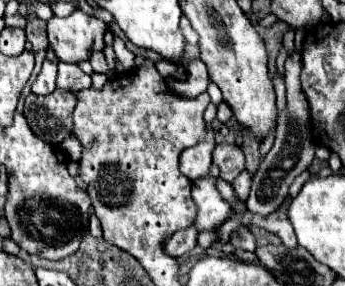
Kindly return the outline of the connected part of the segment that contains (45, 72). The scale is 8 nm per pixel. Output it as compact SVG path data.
M49 59L43 61L43 69L41 73L37 75L35 83L33 83L33 93L35 95L45 95L45 93L51 93L55 89L55 79L57 79L57 65L51 63Z

